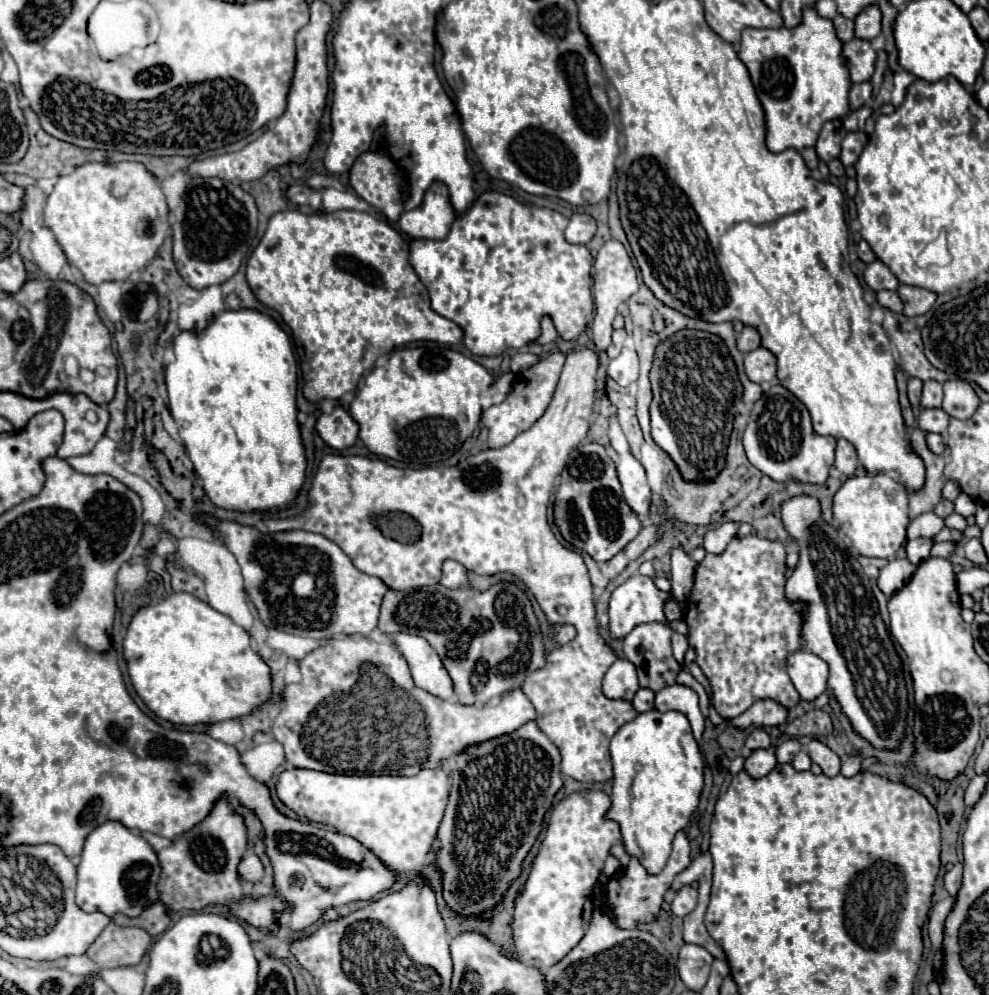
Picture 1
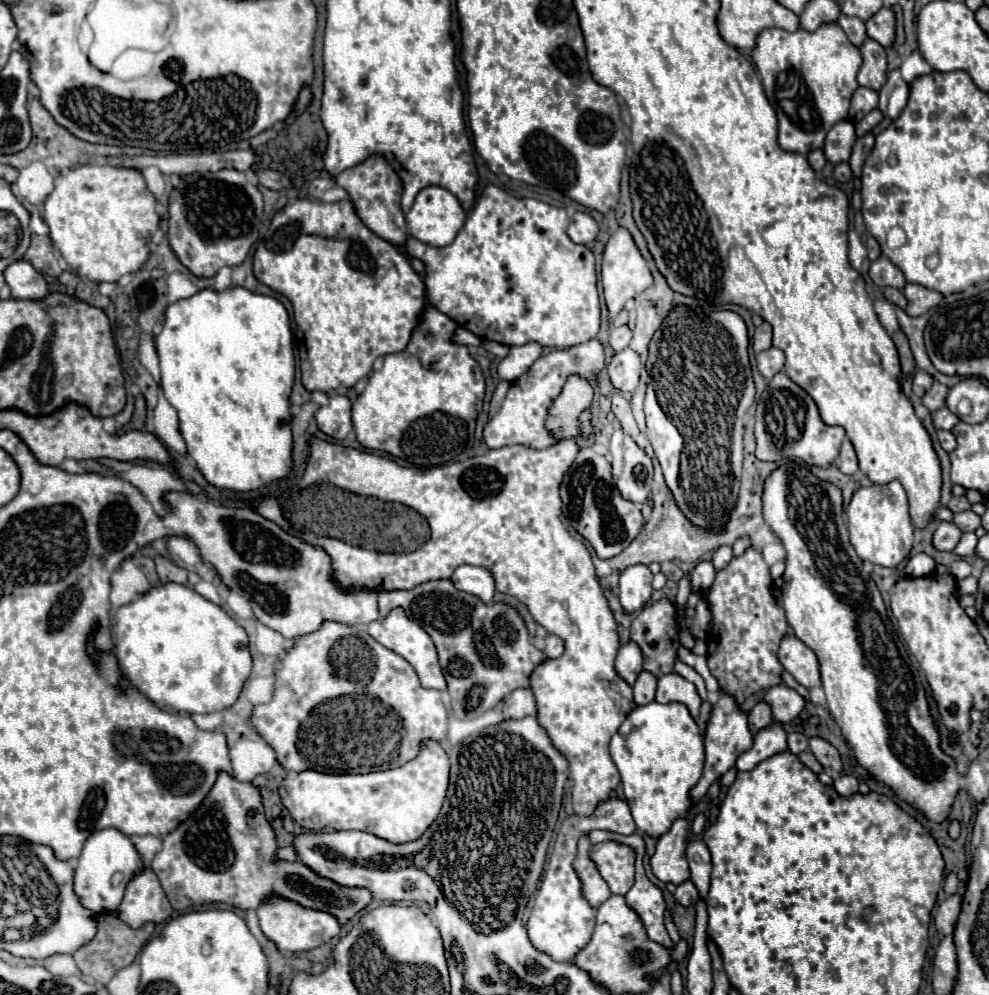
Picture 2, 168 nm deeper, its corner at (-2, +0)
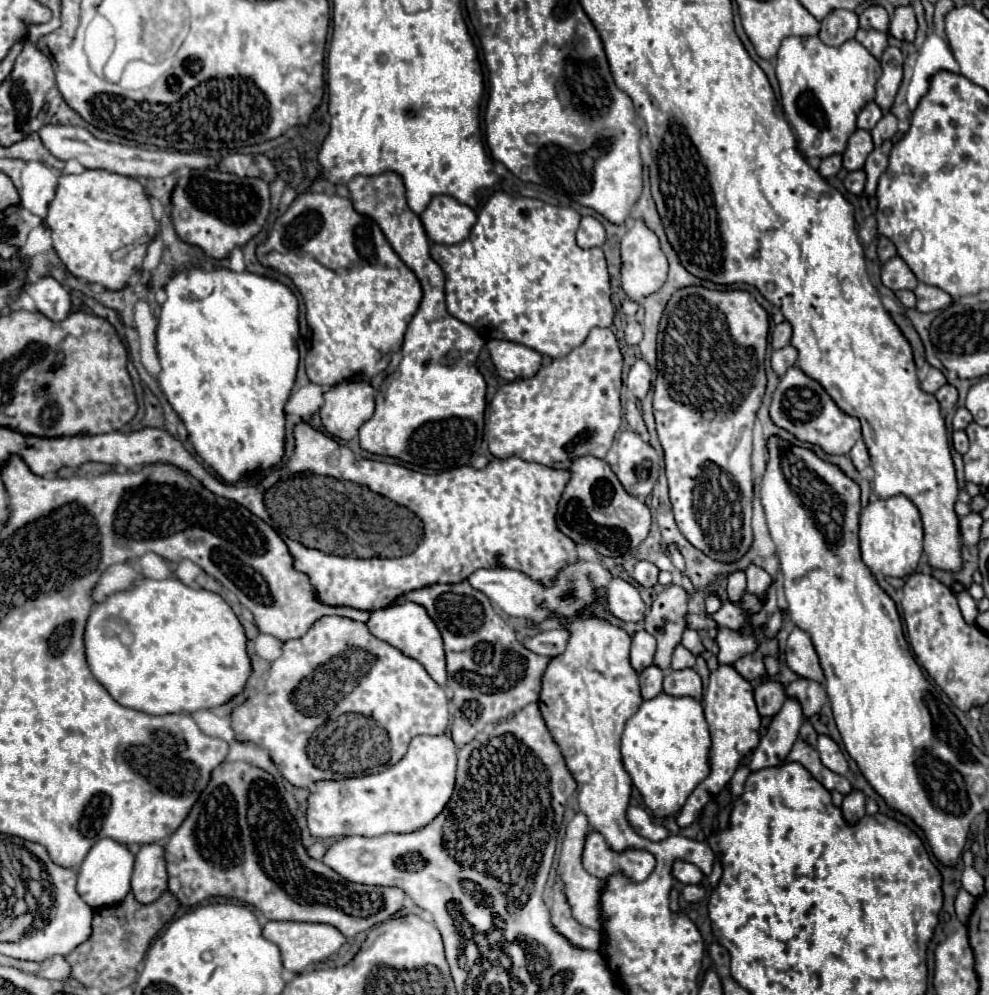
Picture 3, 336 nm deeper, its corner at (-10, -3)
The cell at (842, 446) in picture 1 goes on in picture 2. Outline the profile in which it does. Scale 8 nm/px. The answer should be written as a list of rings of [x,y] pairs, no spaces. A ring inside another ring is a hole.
[[[849,439],[843,441],[843,447],[841,447],[841,453],[837,457],[837,467],[847,473],[847,475],[853,475],[859,471],[859,465],[857,465],[857,455],[855,455],[855,449],[851,445]]]

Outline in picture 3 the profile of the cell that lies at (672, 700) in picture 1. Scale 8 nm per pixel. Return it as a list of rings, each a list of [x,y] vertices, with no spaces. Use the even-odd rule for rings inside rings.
[[[693,668],[669,672],[665,674],[665,680],[663,680],[663,692],[677,698],[689,696],[697,700],[701,696],[701,678]]]

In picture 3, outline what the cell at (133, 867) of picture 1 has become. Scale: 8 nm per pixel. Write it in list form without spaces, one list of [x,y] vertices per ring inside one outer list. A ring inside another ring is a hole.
[[[111,838],[99,840],[83,860],[79,868],[79,880],[77,880],[77,892],[79,896],[93,908],[107,908],[113,904],[119,904],[125,900],[125,896],[131,892],[131,876],[135,866],[135,856],[129,852],[129,848],[121,842],[115,842]]]

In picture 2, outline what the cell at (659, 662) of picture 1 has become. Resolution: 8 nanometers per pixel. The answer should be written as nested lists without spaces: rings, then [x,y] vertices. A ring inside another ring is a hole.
[[[661,599],[661,601],[647,603],[631,623],[631,641],[635,641],[641,647],[645,657],[643,669],[653,673],[655,677],[661,677],[673,671],[673,661],[679,649],[679,633],[675,627],[675,619],[677,619],[675,603],[671,599]]]

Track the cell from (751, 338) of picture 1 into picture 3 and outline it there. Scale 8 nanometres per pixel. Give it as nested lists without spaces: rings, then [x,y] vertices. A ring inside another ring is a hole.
[[[789,322],[777,324],[775,330],[773,330],[773,334],[771,334],[771,346],[773,346],[775,350],[779,350],[779,348],[787,346],[789,340],[791,340],[791,324],[789,324]]]

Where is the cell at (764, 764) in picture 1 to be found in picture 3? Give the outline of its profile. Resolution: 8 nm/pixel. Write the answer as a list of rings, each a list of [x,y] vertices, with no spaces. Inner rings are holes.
[[[787,698],[783,708],[779,710],[779,714],[773,716],[765,736],[761,738],[753,758],[749,762],[749,770],[757,772],[763,768],[779,766],[791,752],[793,744],[797,742],[803,720],[805,720],[805,716],[801,712],[799,702],[795,702],[793,698]]]

